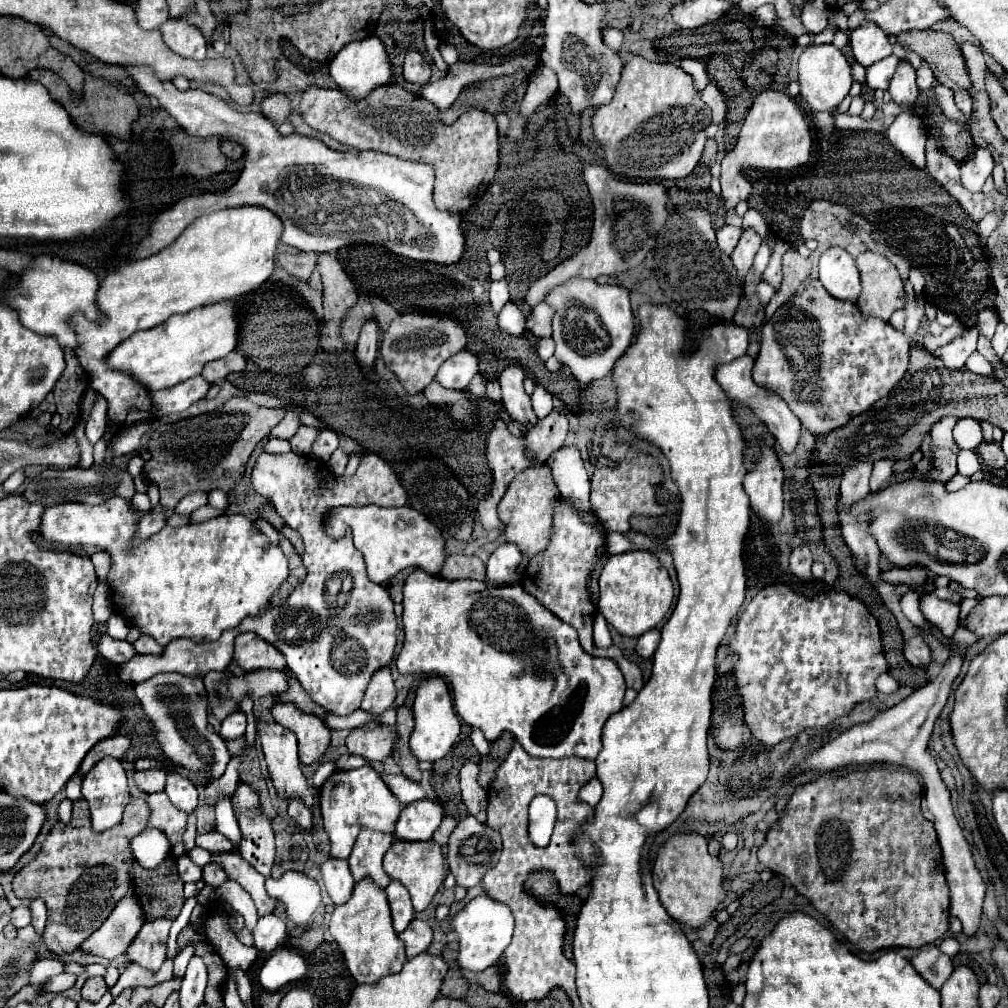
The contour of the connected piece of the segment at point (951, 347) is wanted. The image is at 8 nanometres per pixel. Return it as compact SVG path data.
M970 327L964 329L958 337L954 337L948 345L930 351L930 355L942 359L946 369L964 369L966 359L976 351L976 341L978 341L978 329Z

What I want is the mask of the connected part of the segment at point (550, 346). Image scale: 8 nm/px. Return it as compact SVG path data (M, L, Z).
M538 339L538 355L540 359L550 359L554 355L554 341L552 339Z

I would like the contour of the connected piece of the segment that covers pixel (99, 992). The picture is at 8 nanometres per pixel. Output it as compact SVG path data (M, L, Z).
M90 977L86 979L84 987L82 987L82 999L90 1001L90 1003L98 1003L102 999L102 995L106 993L106 983L104 977Z

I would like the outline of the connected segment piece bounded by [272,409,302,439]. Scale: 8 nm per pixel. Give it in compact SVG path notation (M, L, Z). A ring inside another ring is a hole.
M290 409L288 413L286 413L286 417L280 421L280 425L276 425L274 427L274 431L272 431L272 437L280 437L280 439L290 439L296 431L298 431L298 427L302 425L302 421L300 421L300 415L298 415L298 411L294 411L294 409Z

